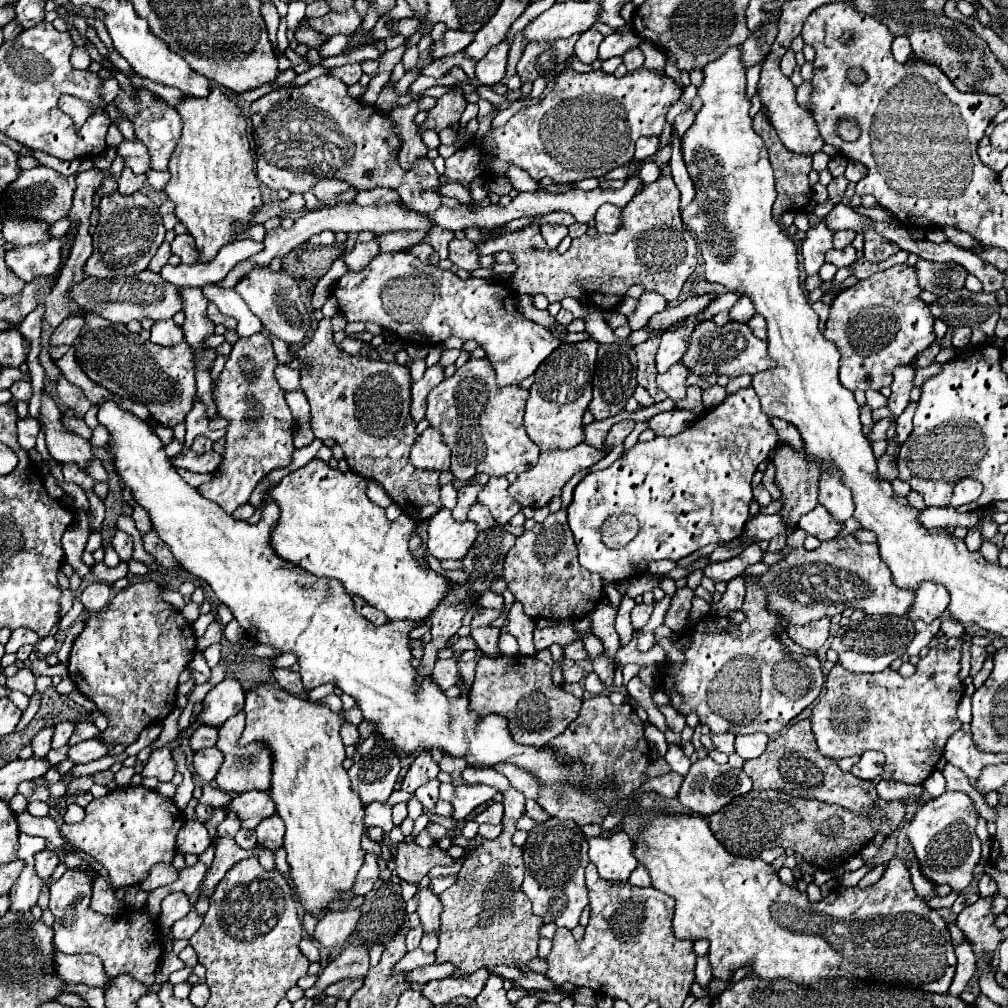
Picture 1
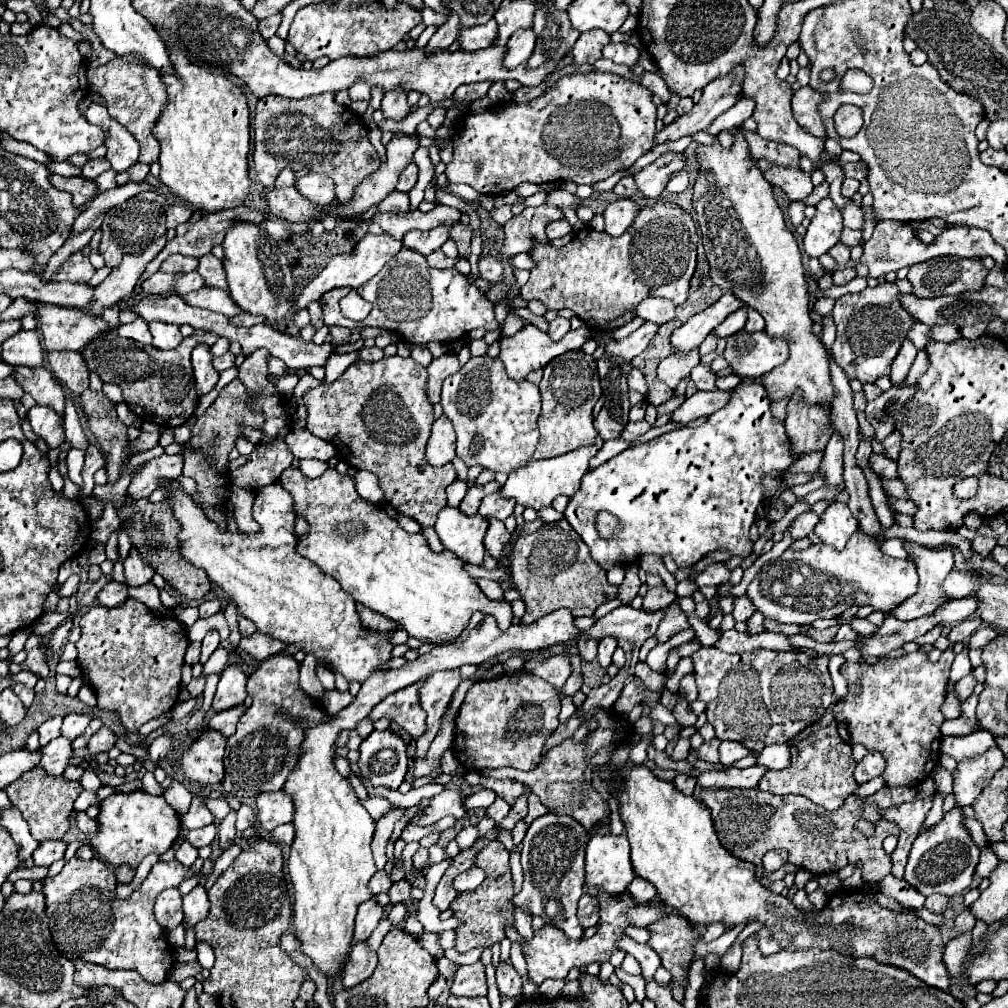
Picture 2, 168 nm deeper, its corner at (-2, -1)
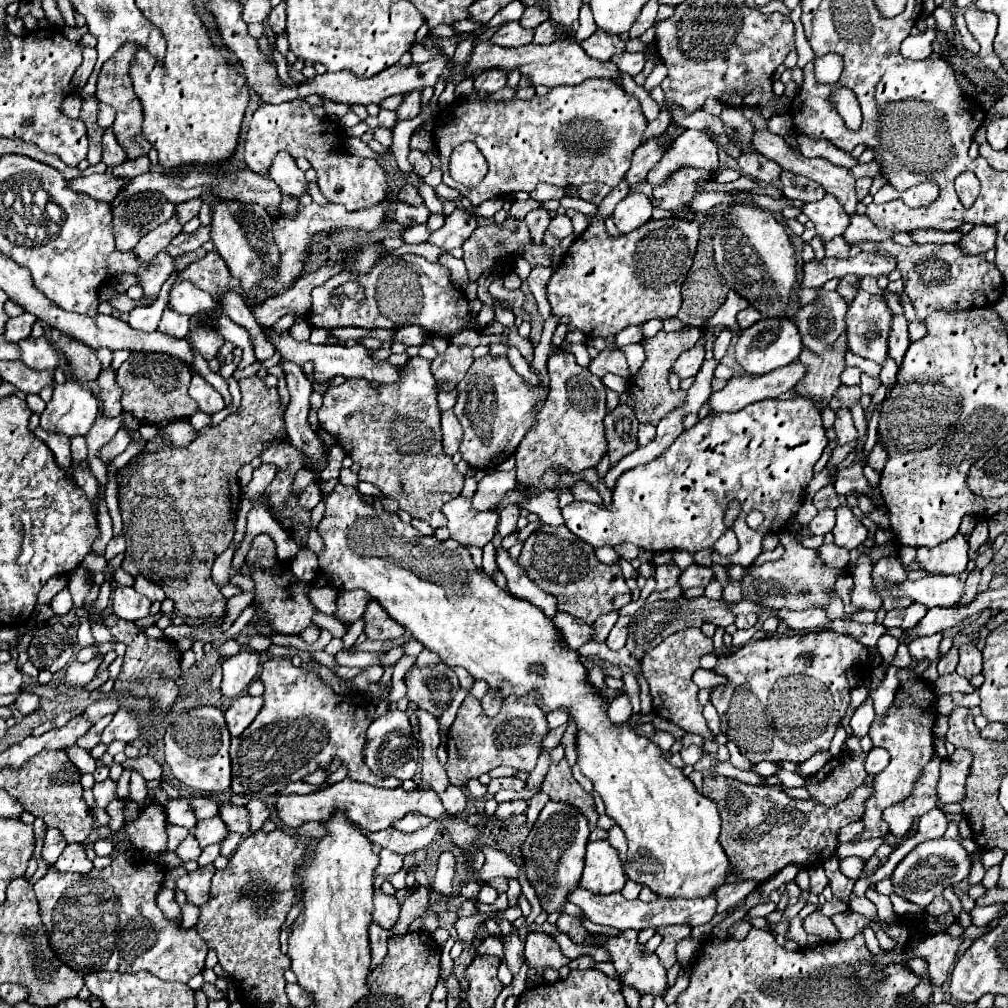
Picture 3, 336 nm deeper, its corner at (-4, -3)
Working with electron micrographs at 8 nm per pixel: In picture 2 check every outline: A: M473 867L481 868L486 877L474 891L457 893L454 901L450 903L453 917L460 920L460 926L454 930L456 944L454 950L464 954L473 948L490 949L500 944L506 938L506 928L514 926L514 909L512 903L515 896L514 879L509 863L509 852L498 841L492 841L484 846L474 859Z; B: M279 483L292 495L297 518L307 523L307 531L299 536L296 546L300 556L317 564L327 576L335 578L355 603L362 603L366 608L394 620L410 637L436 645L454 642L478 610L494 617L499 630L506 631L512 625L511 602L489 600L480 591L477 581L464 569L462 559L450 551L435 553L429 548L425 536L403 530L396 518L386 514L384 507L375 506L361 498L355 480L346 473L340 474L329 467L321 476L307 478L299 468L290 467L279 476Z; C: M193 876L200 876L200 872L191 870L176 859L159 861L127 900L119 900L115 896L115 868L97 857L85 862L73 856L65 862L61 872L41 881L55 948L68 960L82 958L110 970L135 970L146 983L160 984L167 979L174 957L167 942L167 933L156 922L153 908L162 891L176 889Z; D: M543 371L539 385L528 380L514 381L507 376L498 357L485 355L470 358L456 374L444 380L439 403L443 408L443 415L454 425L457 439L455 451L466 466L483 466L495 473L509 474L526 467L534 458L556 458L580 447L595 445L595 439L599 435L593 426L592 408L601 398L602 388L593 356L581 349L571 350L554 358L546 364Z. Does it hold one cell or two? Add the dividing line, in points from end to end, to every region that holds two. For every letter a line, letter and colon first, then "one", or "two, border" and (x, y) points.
A: one
B: one
C: one
D: two, border (539, 385), (540, 410), (536, 418), (538, 441), (533, 451), (532, 455), (534, 457)

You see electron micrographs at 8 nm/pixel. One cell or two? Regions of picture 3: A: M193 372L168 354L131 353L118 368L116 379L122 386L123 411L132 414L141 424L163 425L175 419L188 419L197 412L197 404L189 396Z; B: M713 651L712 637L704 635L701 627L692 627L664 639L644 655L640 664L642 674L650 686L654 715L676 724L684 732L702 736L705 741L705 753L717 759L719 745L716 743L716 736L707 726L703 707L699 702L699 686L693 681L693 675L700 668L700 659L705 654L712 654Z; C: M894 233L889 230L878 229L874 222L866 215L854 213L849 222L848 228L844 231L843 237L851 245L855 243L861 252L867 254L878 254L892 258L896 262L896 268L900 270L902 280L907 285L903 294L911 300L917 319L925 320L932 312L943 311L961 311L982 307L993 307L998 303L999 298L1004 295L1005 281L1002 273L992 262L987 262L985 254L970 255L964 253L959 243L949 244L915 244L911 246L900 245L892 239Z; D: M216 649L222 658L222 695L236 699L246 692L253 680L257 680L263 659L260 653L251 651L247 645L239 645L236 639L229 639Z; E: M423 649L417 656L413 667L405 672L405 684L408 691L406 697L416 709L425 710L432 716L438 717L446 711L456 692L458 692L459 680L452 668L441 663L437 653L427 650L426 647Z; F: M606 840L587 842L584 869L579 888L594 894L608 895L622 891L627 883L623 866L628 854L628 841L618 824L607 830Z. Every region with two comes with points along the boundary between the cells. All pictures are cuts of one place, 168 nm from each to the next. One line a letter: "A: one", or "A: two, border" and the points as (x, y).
A: one
B: one
C: two, border (891, 239), (864, 240), (855, 243)
D: two, border (250, 651), (242, 649), (222, 660)
E: two, border (441, 663), (433, 666), (413, 667)
F: two, border (606, 839), (617, 851), (619, 861), (623, 865)

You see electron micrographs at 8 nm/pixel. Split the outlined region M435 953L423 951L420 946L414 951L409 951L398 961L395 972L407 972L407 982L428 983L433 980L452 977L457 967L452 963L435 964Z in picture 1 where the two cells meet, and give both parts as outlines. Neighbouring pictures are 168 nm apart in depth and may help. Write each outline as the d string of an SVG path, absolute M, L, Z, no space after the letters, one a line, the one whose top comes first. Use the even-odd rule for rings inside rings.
M420 946L416 947L414 951L409 951L398 961L395 966L395 972L410 972L413 969L435 964L437 960L435 953L428 953L423 951Z
M450 962L419 967L407 972L407 982L428 983L433 980L447 979L452 977L456 970L457 967Z

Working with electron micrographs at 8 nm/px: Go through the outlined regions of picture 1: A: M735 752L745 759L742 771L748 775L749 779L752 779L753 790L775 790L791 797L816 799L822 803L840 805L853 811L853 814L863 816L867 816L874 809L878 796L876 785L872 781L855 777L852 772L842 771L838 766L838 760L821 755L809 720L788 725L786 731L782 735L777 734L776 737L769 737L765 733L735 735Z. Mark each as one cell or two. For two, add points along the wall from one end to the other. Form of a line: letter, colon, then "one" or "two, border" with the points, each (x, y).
A: two, border (770, 737), (764, 750), (758, 756), (745, 760)

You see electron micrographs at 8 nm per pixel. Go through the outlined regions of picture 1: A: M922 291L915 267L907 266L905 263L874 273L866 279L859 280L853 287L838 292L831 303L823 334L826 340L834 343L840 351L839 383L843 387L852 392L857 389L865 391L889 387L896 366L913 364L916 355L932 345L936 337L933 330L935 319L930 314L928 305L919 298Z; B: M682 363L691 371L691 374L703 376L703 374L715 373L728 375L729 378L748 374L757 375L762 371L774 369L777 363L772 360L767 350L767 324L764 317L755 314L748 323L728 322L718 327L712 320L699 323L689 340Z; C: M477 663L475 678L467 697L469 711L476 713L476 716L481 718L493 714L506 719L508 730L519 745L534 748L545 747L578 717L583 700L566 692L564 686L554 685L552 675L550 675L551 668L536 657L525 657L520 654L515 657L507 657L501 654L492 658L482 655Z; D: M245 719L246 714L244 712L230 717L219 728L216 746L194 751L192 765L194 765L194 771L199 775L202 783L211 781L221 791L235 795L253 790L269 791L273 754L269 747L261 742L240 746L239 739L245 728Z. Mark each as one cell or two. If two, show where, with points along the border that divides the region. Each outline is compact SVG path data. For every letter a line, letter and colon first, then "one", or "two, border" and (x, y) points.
A: one
B: two, border (747, 324), (757, 337), (766, 340)
C: one
D: two, border (216, 746), (223, 757), (223, 761), (215, 775), (214, 782)

